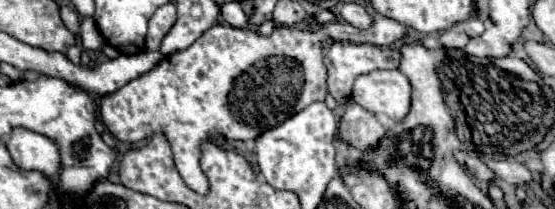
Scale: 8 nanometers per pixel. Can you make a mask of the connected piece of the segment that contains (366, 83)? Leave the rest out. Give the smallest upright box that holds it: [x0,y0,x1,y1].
[351,70,411,120]

